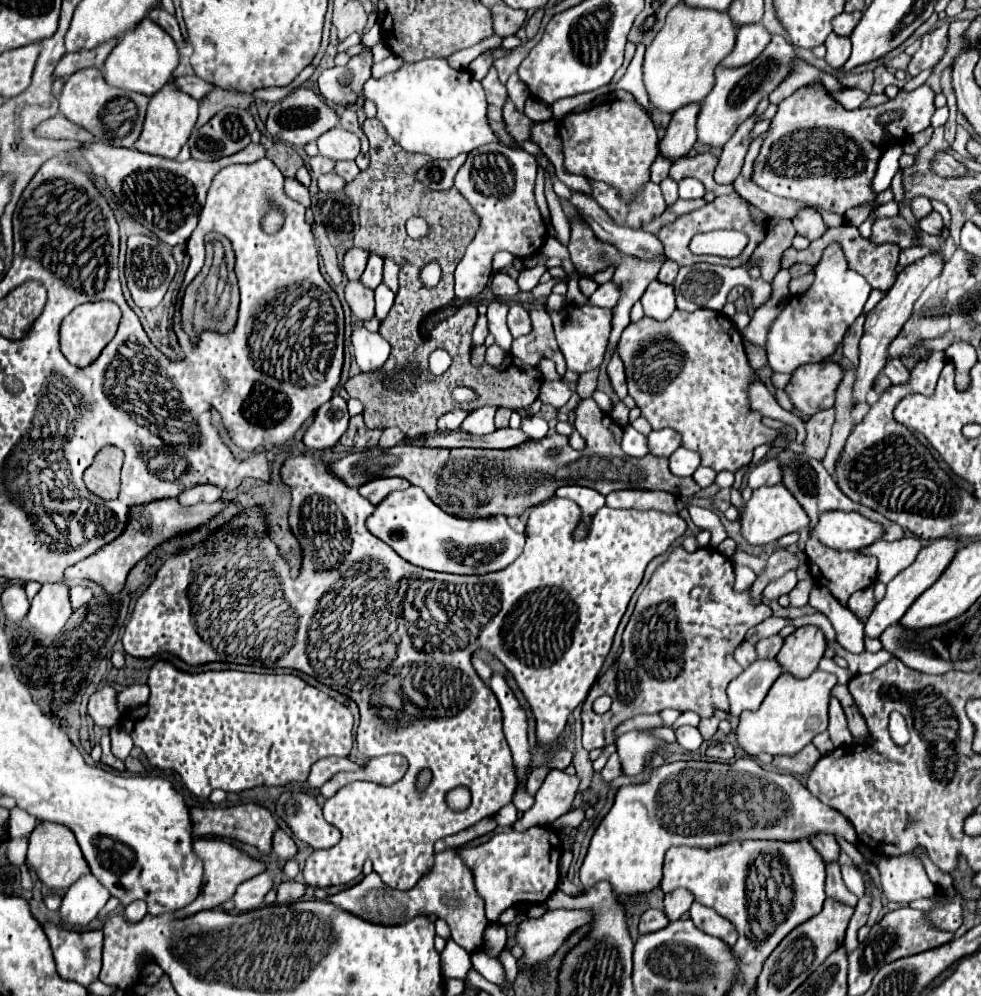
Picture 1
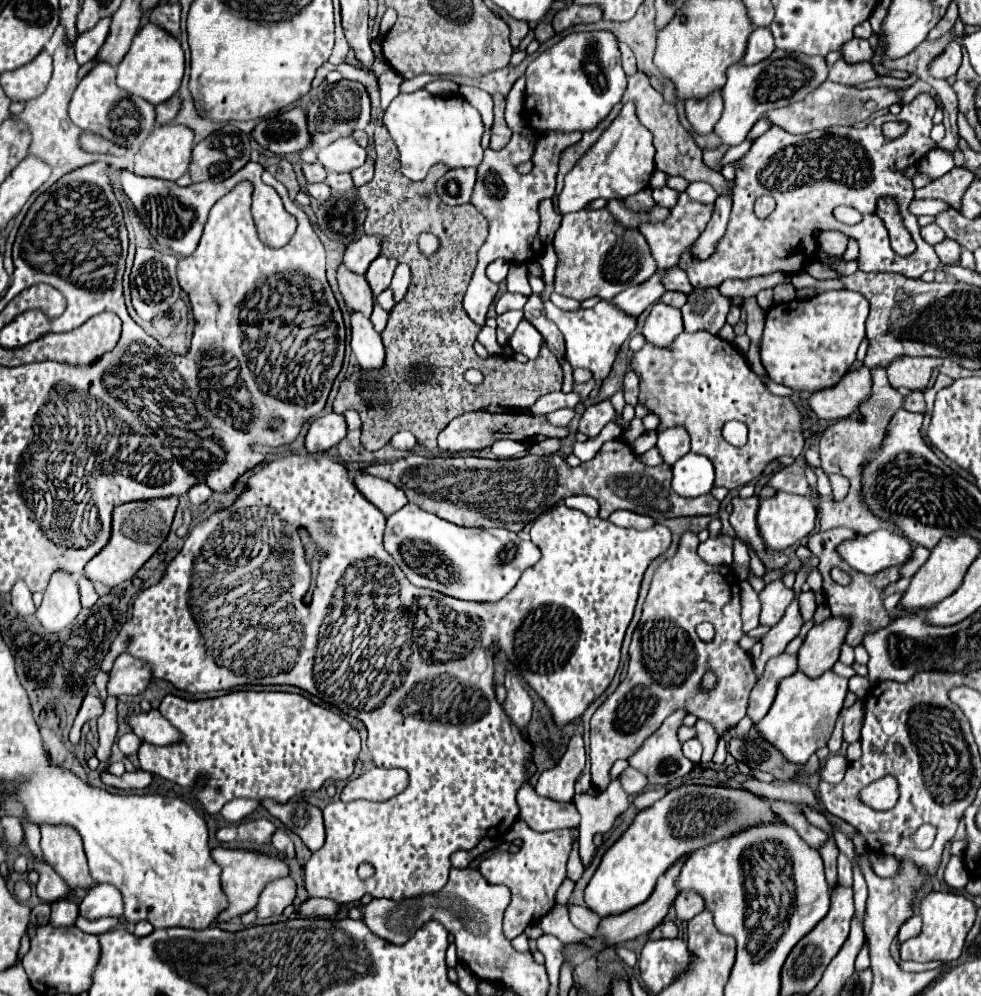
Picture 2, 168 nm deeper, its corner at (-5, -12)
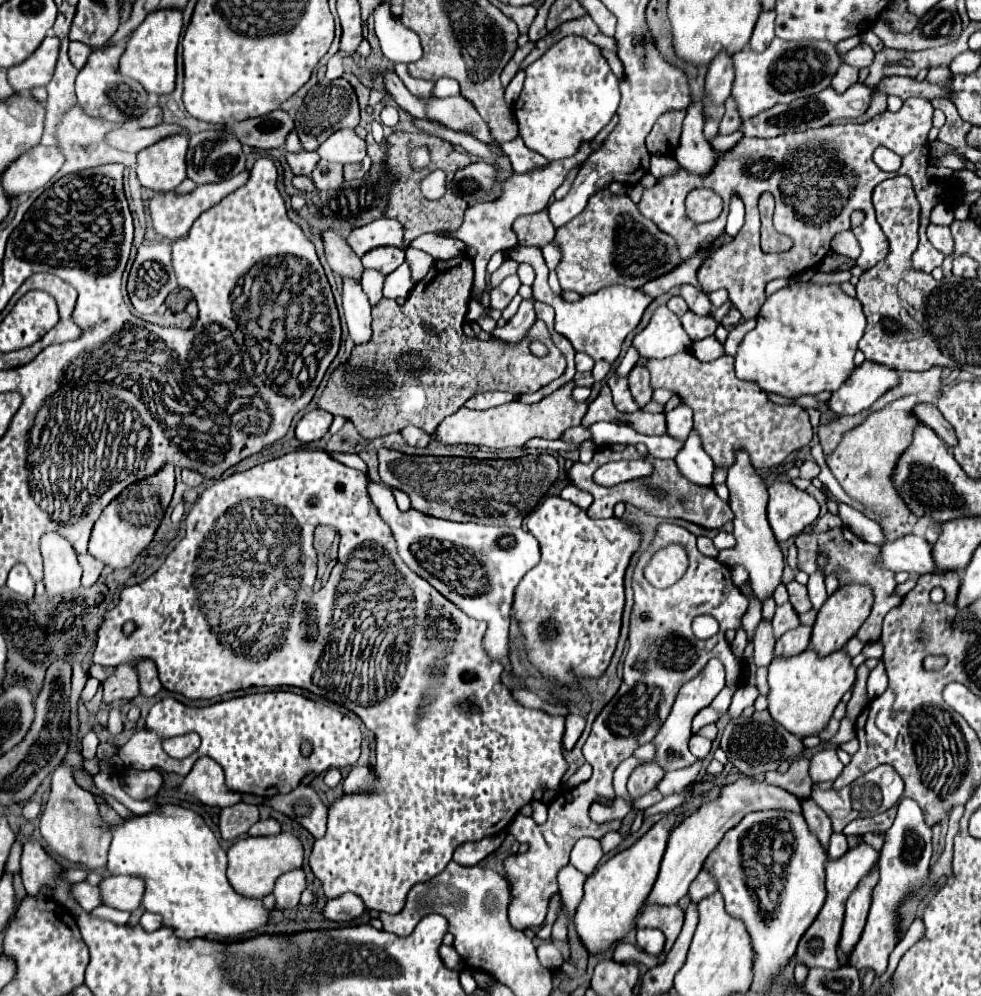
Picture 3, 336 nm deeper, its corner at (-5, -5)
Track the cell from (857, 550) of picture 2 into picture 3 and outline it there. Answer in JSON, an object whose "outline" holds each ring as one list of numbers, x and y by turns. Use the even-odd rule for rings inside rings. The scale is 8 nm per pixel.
{"outline":[[909,535,897,541,887,541,881,547,881,561,883,561,883,567,891,569,893,573,899,573,899,571,907,571,915,575,945,573,945,571,939,571,937,565,933,563,931,549,933,549,931,543,927,543,923,537]]}

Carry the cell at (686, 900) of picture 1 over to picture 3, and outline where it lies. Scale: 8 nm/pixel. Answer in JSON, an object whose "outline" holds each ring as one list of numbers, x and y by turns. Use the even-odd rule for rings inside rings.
{"outline":[[701,869,701,873,697,875,697,879,691,883,691,887,689,887,689,899,691,901,701,901,701,899,705,899,705,897,709,897,711,893,715,893,717,891,717,881,715,881,715,877,707,871,707,869]]}

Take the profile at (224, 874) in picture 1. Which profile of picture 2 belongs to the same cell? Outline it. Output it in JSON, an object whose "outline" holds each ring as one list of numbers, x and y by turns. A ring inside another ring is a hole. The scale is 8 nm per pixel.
{"outline":[[213,848,211,850,213,860,221,866,221,888,227,896,227,908,219,912,217,922,225,922,231,920,235,916,241,916,249,910,255,908,257,904,257,896,261,894,261,890,277,878,285,878,289,874,287,864,273,856,273,854,261,854,261,852,251,852,251,850,231,850,231,848]]}

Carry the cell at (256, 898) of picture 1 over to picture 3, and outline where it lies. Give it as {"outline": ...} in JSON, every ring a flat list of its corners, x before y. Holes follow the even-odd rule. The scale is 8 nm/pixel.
{"outline":[[303,869,289,871,277,879,277,885,273,889,273,895,277,899,277,909,291,909,299,905,301,893,307,889,307,877]]}

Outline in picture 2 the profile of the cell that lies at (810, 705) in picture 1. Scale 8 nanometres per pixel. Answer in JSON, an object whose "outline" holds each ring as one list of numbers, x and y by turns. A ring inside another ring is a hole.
{"outline":[[831,670,819,678,807,678,803,672,795,672,781,680,777,688,775,702,769,714,755,724,757,732,777,748,787,762,805,764,815,750,827,746,839,710,843,708,843,700,847,694,847,678,833,674]]}

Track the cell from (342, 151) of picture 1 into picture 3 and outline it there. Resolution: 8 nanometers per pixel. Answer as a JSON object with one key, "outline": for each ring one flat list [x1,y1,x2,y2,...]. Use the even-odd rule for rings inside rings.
{"outline":[[353,129,335,131,321,147,317,149,321,159,345,163,359,163,365,157,365,141]]}

